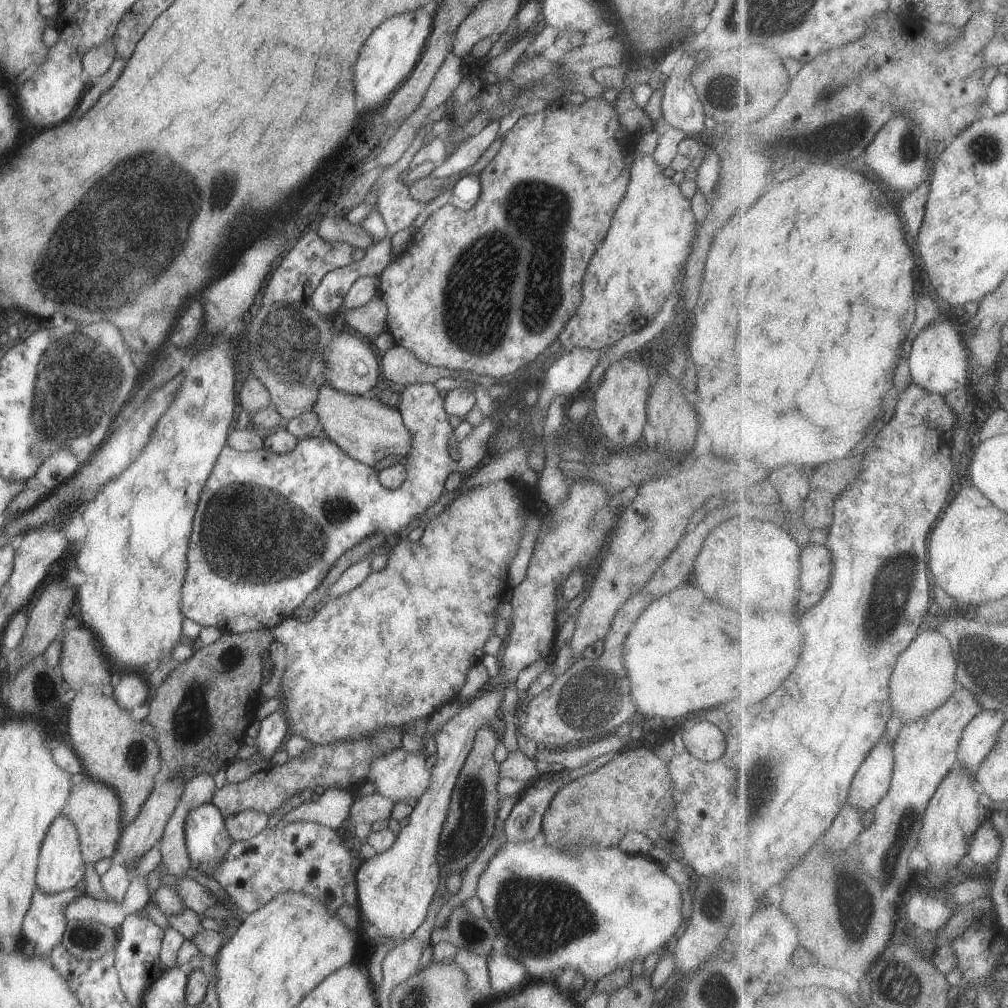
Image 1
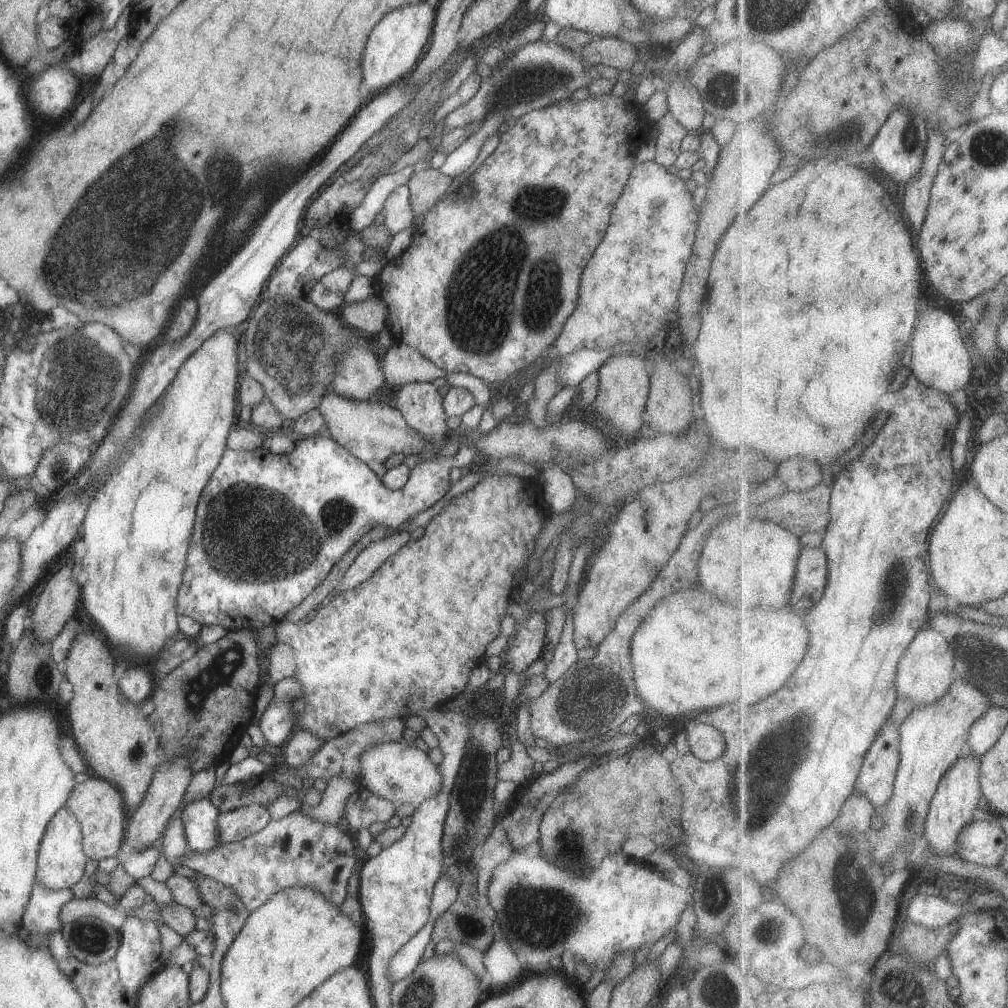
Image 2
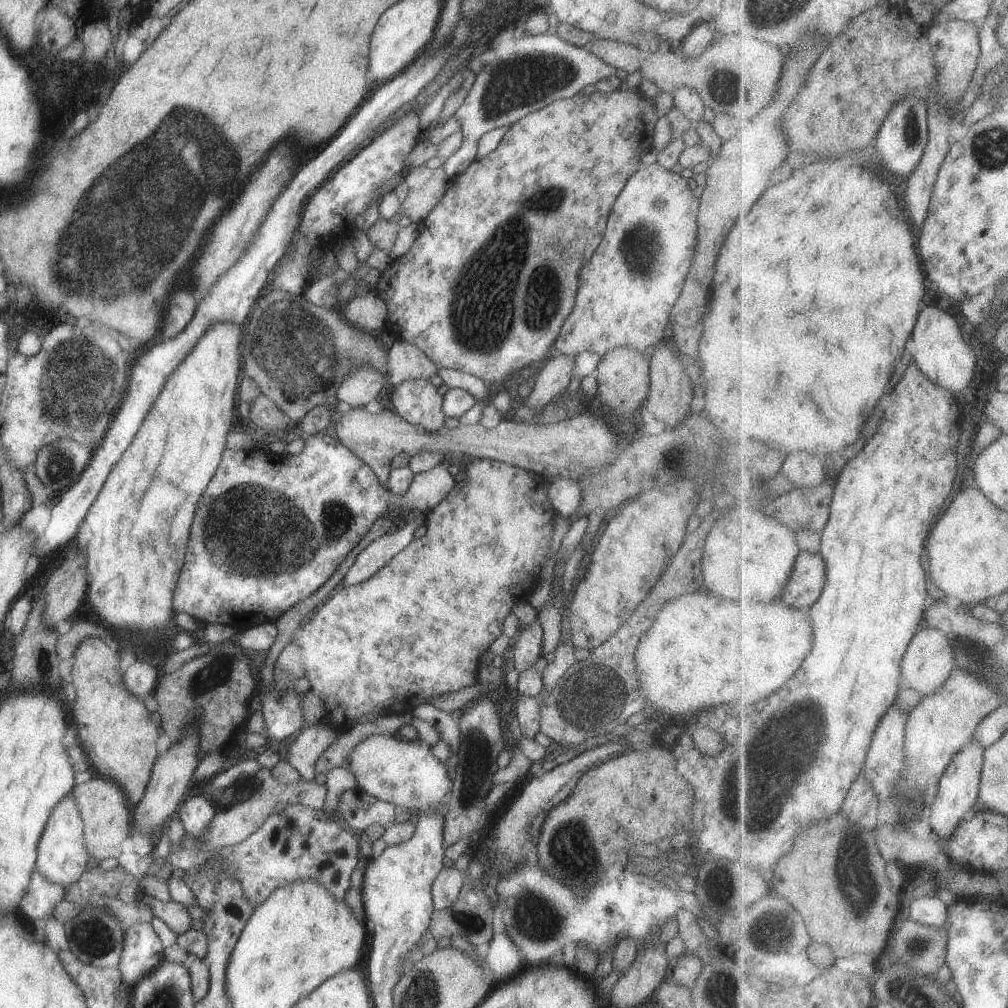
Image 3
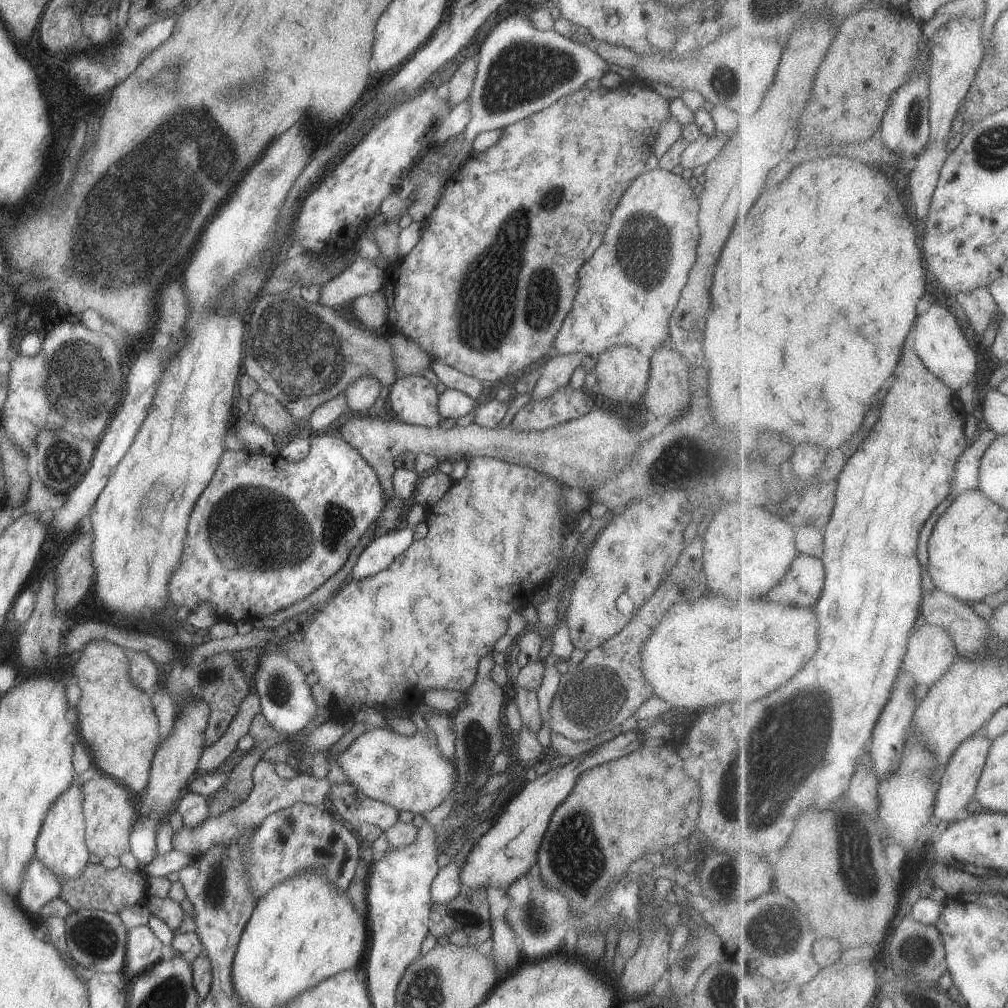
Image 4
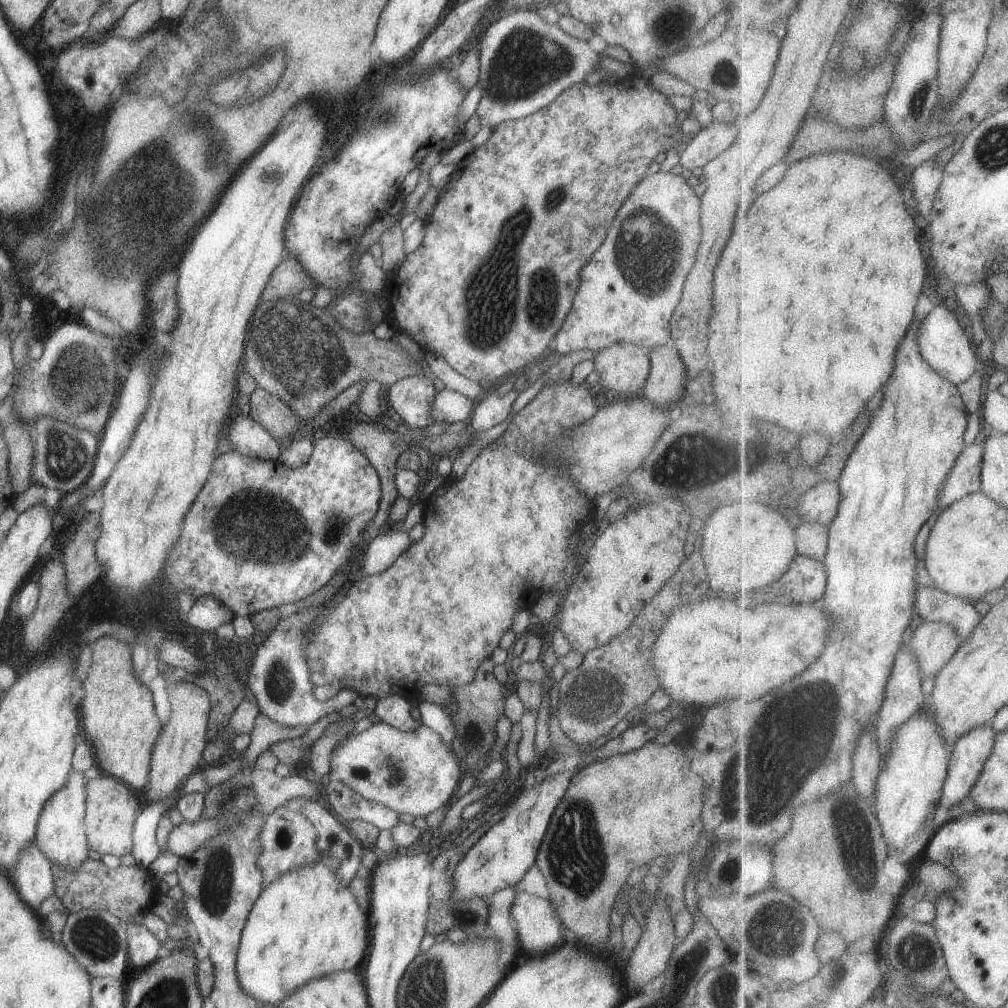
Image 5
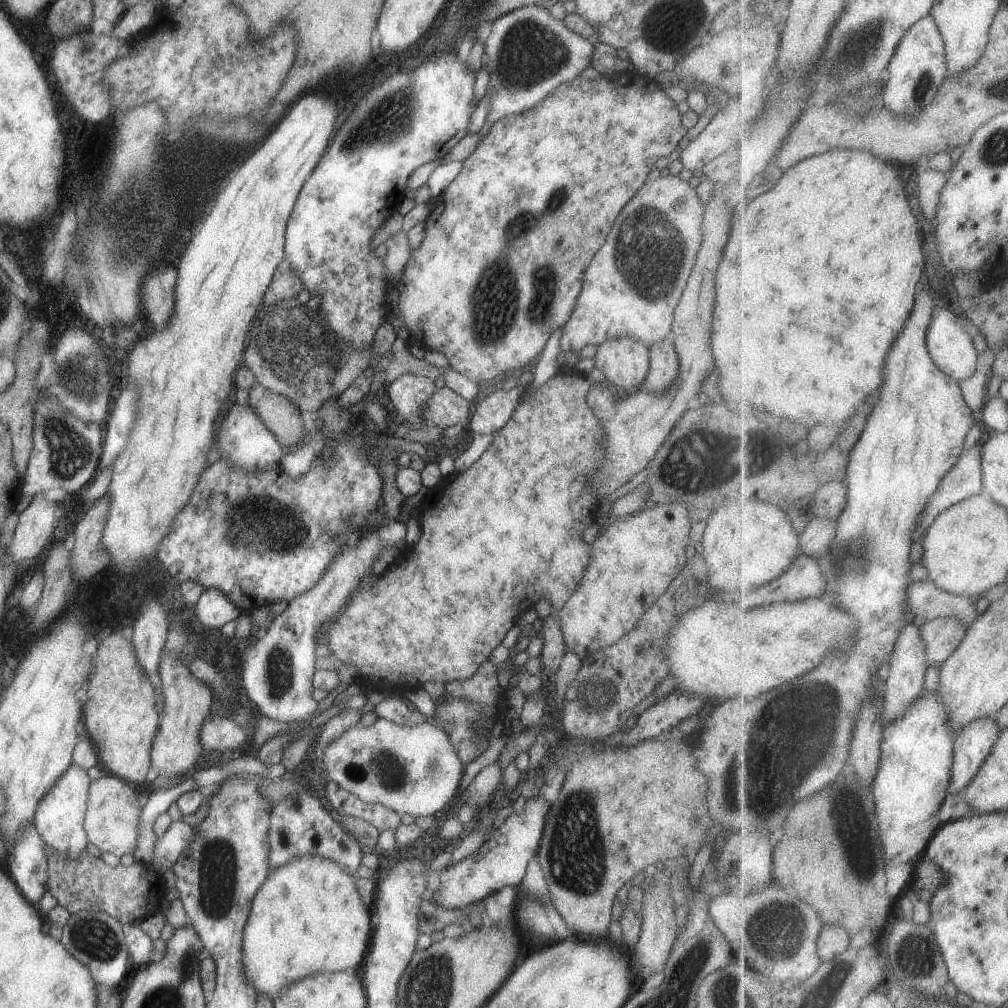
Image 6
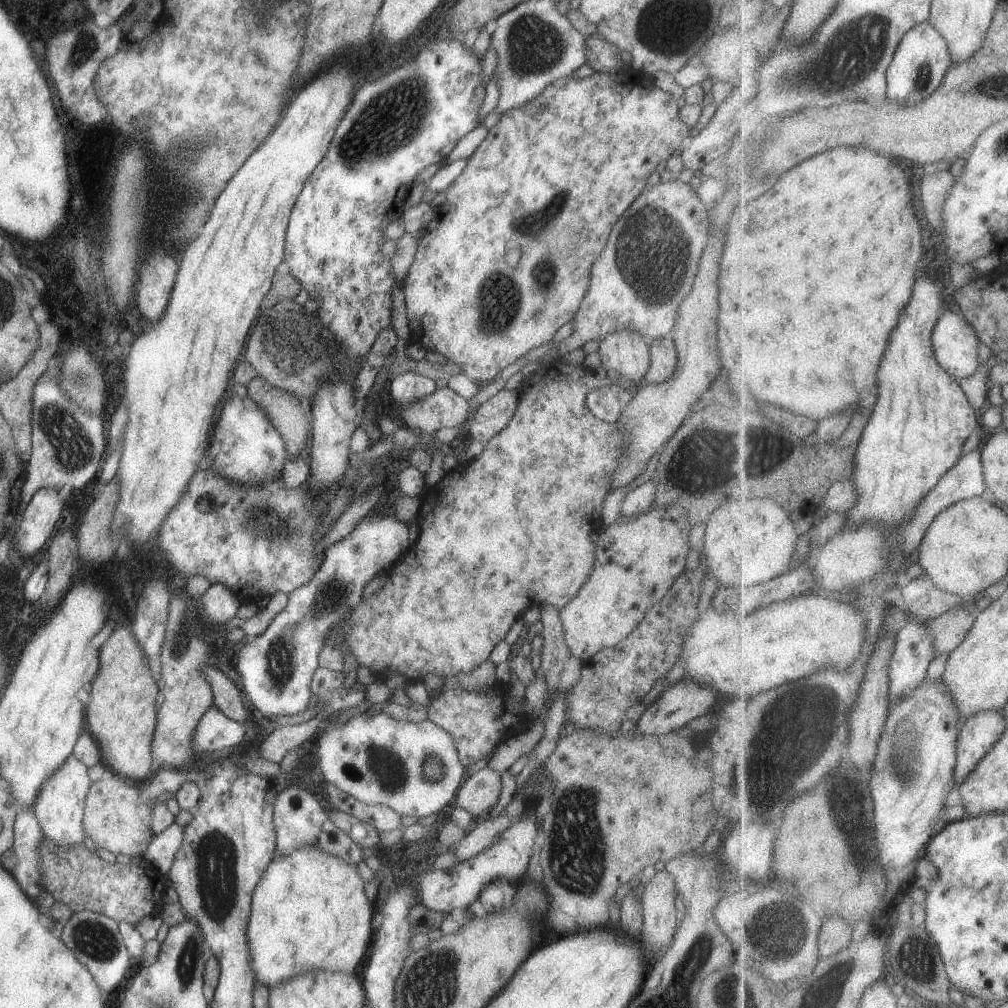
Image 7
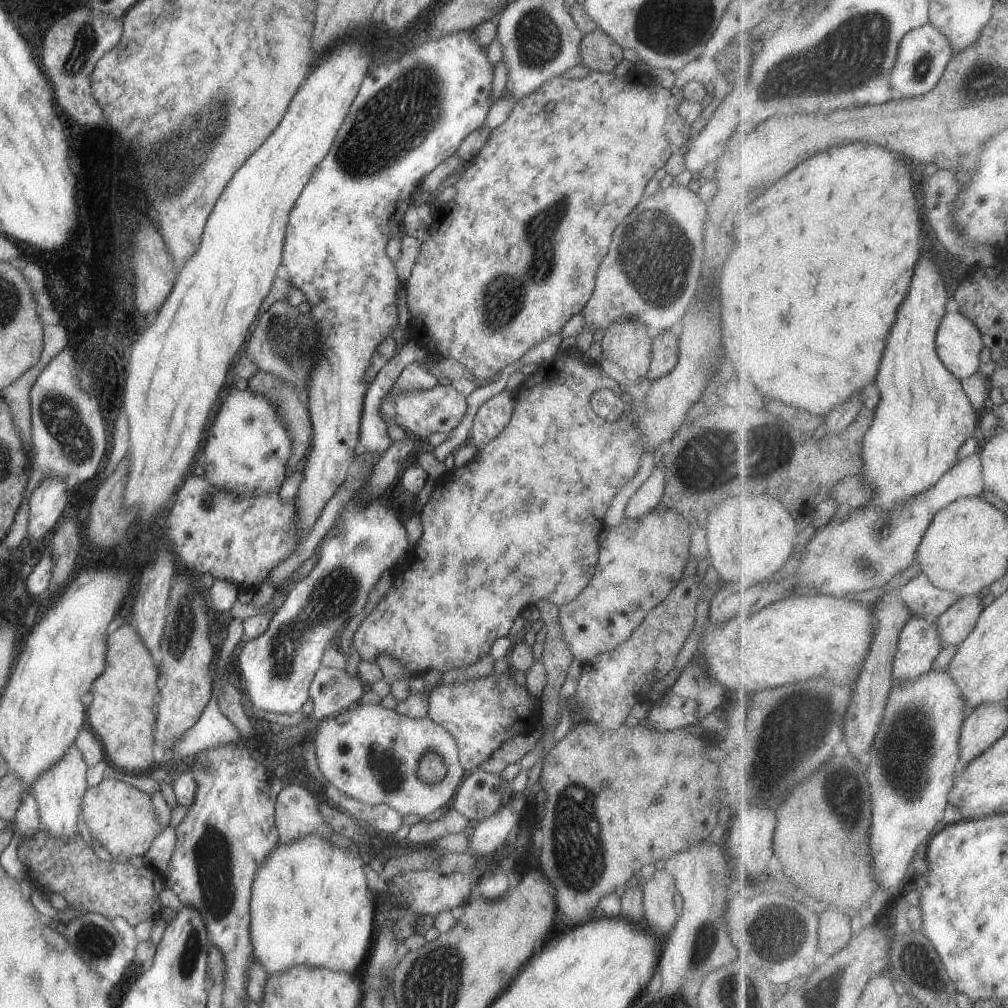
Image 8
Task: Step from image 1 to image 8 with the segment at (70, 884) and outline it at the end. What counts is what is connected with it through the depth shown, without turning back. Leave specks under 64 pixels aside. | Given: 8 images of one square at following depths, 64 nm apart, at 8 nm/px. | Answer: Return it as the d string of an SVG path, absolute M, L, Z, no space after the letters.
M73 744L60 760L49 766L41 777L34 781L29 790L29 794L32 794L38 803L39 817L44 829L55 837L68 839L79 834L78 815L81 812L82 797L87 791L86 770L88 767L84 757Z

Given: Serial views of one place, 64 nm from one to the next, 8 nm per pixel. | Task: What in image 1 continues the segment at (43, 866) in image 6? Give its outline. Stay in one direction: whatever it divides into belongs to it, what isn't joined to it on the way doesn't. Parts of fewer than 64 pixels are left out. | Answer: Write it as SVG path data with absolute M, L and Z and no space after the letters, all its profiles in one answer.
M38 888L34 891L30 908L24 915L21 932L27 942L34 944L36 955L48 956L54 946L61 942L67 927L67 920L64 914L65 908L72 900L76 900L78 895L82 894L84 893L80 893L76 888L57 892L56 894L46 894Z

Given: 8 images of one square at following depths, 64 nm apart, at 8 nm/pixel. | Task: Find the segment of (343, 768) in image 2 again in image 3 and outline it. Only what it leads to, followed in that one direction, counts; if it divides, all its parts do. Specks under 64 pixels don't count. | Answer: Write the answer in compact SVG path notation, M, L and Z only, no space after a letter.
M411 712L380 715L374 722L356 724L344 731L316 760L316 773L326 773L334 767L349 768L348 755L371 734L394 735L405 724L411 724Z

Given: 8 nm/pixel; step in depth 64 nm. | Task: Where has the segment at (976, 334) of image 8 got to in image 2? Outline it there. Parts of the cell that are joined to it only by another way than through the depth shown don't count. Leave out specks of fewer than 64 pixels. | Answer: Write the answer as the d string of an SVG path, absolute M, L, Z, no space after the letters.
M925 307L922 320L917 326L915 339L912 341L912 372L925 382L951 394L956 390L966 389L974 378L974 358L972 345L964 339L960 322L943 308Z

